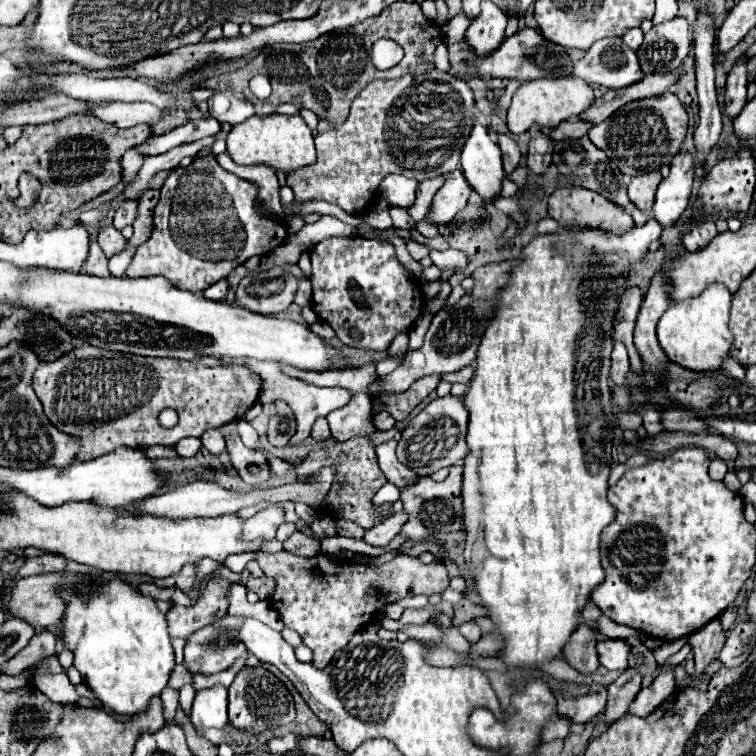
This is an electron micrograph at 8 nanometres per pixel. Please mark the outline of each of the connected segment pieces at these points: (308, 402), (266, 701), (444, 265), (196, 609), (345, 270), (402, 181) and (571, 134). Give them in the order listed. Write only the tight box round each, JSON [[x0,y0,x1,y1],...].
[[246,359,350,445],[228,665,296,735],[430,249,466,271],[168,577,230,637],[310,237,424,351],[380,175,416,209],[550,119,592,141]]

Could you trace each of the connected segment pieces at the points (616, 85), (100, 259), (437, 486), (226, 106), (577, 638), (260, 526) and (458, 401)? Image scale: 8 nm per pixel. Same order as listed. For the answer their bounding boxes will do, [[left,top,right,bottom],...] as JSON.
[[574,37,644,89],[82,241,108,277],[400,465,464,539],[208,91,254,125],[562,625,600,675],[242,505,284,541],[396,395,468,475]]

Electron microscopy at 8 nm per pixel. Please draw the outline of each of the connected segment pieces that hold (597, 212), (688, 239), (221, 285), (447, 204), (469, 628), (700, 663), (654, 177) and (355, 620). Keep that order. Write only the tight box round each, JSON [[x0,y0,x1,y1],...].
[[548,187,634,235],[682,221,718,251],[204,279,228,301],[426,169,472,227],[460,621,482,643],[688,619,726,681],[628,171,662,211],[256,551,448,669]]

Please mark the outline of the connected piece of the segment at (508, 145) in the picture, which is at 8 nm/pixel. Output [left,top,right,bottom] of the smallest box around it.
[498,135,522,175]

